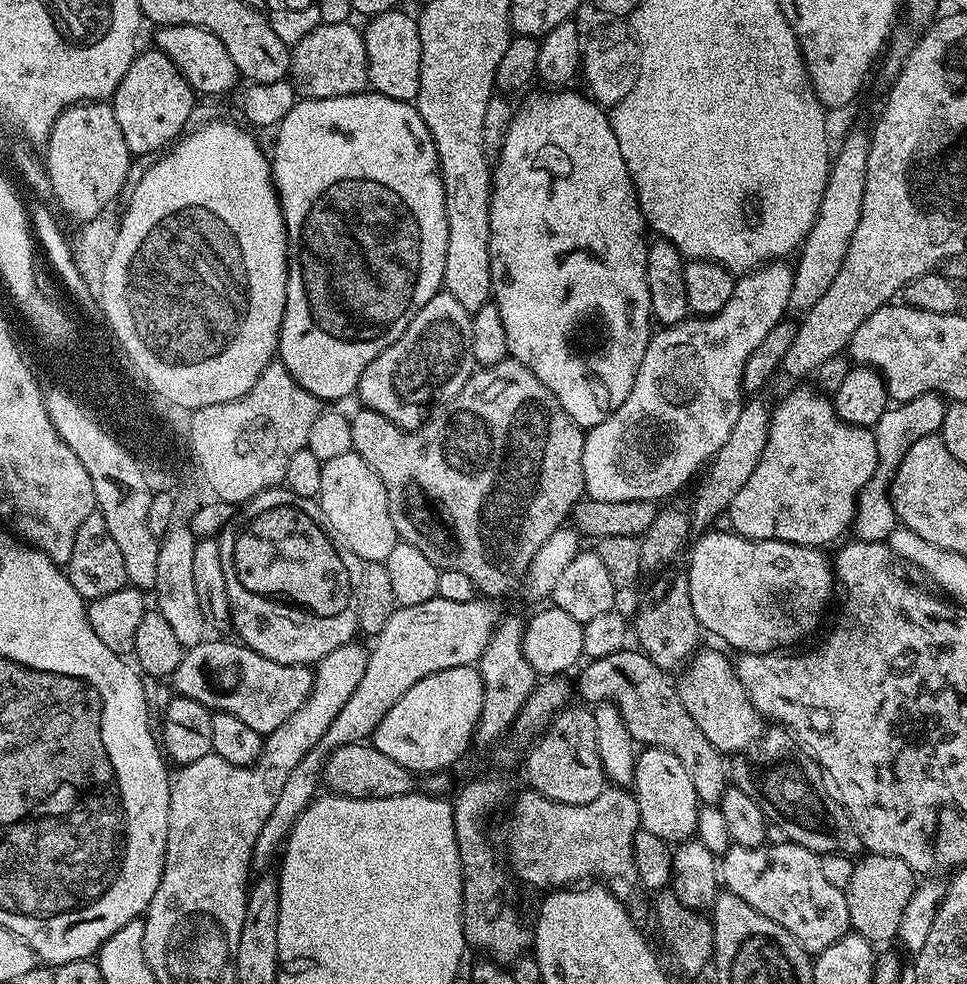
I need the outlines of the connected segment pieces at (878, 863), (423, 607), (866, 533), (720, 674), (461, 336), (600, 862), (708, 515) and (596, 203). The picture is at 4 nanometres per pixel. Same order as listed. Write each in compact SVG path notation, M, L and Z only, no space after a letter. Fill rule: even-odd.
M864 854L856 860L854 874L844 889L848 922L851 931L866 938L873 946L888 944L898 937L898 926L902 922L902 914L906 914L906 904L914 894L918 883L917 873L912 871L902 858L897 856L877 856Z
M477 596L470 602L447 601L436 597L430 599L429 602L420 602L415 606L398 606L394 614L390 614L386 626L382 626L382 630L374 637L373 644L376 645L371 645L366 662L366 674L362 674L362 682L358 682L354 694L350 694L350 698L344 703L342 710L338 710L338 714L330 722L330 726L326 726L326 734L322 734L322 738L318 738L315 746L304 755L302 762L298 762L298 766L294 766L294 770L290 770L290 778L286 778L286 786L282 786L282 794L278 794L278 802L274 802L274 810L270 814L270 818L266 818L262 830L258 830L258 842L254 842L252 847L253 869L268 870L273 867L278 851L287 841L289 834L292 833L292 827L296 825L296 819L312 803L317 795L316 787L321 787L322 769L325 762L328 761L330 753L338 750L344 744L367 741L375 732L378 722L382 722L386 710L390 710L390 706L394 706L394 702L398 702L398 699L402 698L407 690L410 690L414 682L428 677L430 673L437 673L438 670L473 665L480 660L481 654L485 652L485 648L489 645L489 640L496 630L496 625L500 621L500 613L498 614L495 604L497 604L495 601L482 596Z
M924 392L909 404L889 406L878 418L875 426L876 445L878 446L878 466L860 491L856 499L856 518L854 536L858 540L887 541L888 535L898 527L896 511L892 505L892 483L896 477L898 466L902 466L902 458L906 458L906 450L918 442L918 438L937 435L944 421L946 400L943 395L935 392ZM856 532L856 533L855 533Z
M701 647L684 665L675 686L682 706L686 706L686 714L694 718L698 730L702 730L702 734L706 734L706 738L710 738L712 745L722 754L747 753L744 751L761 739L766 728L765 721L749 698L746 686L742 686L735 663L727 660L718 649Z
M438 291L406 326L406 330L366 370L360 379L358 397L363 407L390 418L399 428L420 428L434 410L453 400L477 371L472 349L472 317L454 298Z
M605 787L604 792L602 794L598 794L598 798L594 798L594 802L586 802L585 804L563 804L562 802L554 802L542 794L538 794L531 790L525 790L525 792L517 798L516 805L512 808L512 864L510 860L510 868L521 881L524 879L526 883L533 884L536 888L544 888L543 890L559 890L569 886L579 885L581 882L596 881L603 882L615 896L628 898L628 895L630 895L632 891L637 891L640 882L636 863L632 857L634 854L634 836L636 832L639 831L641 831L641 827L640 815L638 814L638 802L636 801L635 795L633 795L627 787Z
M764 398L749 399L741 407L738 422L734 422L734 430L730 430L730 438L726 438L722 450L718 450L718 454L707 465L708 481L699 486L696 497L692 500L692 508L690 507L693 529L711 529L715 525L712 523L727 513L734 502L734 494L738 494L738 490L742 490L742 486L750 482L750 474L758 470L758 462L762 458L762 450L766 450L768 427L772 421L770 404L760 399Z
M540 90L524 105L517 107L512 114L512 121L506 130L505 141L499 156L494 160L492 177L492 201L490 202L490 278L492 279L492 300L498 314L502 318L502 326L506 326L506 342L508 356L522 362L558 398L562 410L570 414L575 424L587 430L600 424L622 402L626 402L626 394L634 386L634 378L638 374L638 366L642 362L642 354L650 339L648 324L653 323L650 306L650 286L646 286L646 254L650 243L644 237L646 225L644 215L640 213L640 203L636 200L636 187L632 184L632 175L626 170L626 162L622 162L622 150L618 150L618 138L614 138L614 130L609 113L600 107L583 91L573 90Z

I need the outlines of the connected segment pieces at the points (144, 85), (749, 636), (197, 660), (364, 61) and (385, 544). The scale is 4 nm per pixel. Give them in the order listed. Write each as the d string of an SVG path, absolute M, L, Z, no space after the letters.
M159 50L151 51L141 51L133 58L130 62L130 70L126 70L122 82L116 88L116 93L110 98L114 118L118 118L118 126L122 126L122 138L126 138L126 146L133 157L151 152L159 153L167 149L185 131L185 124L191 116L191 110L198 104L191 86L178 70L178 66L174 66L172 59Z
M708 530L704 536L692 548L692 557L688 560L688 585L690 586L690 602L694 602L694 614L698 618L701 629L705 633L713 632L720 640L725 640L732 648L737 648L737 653L746 652L774 652L787 649L789 646L796 646L803 636L808 636L820 624L820 619L824 616L824 611L828 608L828 603L832 600L832 588L834 592L834 564L831 559L823 556L820 548L807 548L804 544L791 544L781 540L748 540L745 536L737 536L731 530L716 532Z
M205 638L187 649L170 683L179 695L202 702L202 706L211 708L213 713L234 714L234 718L246 722L250 730L261 734L278 730L312 692L313 669L303 664L279 664L232 640Z
M355 23L346 24L320 24L302 42L298 42L291 49L292 67L290 69L290 80L293 80L301 88L305 97L317 100L318 98L338 98L349 96L365 91L369 87L368 82L368 59L366 58L366 42L363 31L355 28Z
M356 452L341 454L322 463L322 490L318 497L320 512L328 528L362 562L382 564L398 542L390 518L390 502L382 478L374 474L370 462Z

